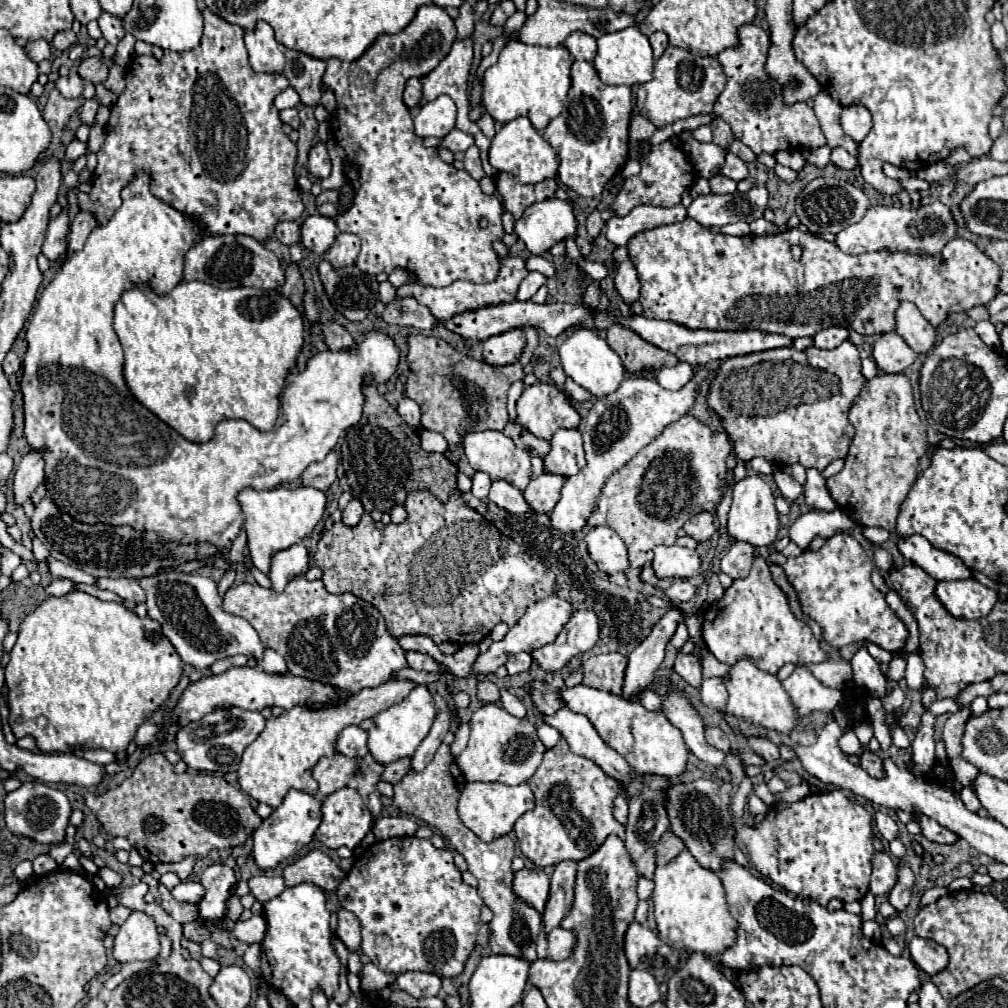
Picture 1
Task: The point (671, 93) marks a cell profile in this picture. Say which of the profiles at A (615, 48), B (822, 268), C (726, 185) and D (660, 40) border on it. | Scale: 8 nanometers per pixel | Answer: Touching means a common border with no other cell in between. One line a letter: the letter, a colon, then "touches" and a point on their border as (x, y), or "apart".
A: touches (651, 74)
B: apart
C: apart
D: touches (663, 52)

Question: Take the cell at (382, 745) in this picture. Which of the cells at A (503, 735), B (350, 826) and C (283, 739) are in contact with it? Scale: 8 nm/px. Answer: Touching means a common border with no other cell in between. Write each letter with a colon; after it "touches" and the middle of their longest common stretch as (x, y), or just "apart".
A: apart
B: apart
C: touches (395, 702)

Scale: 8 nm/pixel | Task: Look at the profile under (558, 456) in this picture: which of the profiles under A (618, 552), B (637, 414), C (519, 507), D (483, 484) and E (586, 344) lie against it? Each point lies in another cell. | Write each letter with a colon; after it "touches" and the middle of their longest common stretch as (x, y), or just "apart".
A: apart
B: touches (584, 456)
C: apart
D: apart
E: apart

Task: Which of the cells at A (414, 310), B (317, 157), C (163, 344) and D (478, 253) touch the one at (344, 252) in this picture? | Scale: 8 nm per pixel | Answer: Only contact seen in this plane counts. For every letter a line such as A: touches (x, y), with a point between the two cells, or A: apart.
A: apart
B: apart
C: apart
D: touches (359, 239)

